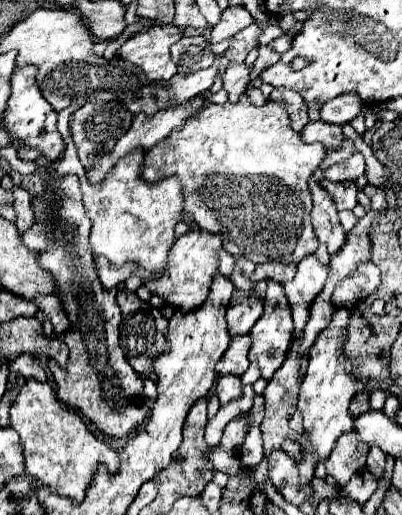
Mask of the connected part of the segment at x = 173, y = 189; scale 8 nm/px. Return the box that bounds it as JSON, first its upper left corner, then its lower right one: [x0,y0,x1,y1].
[52,136,183,272]

